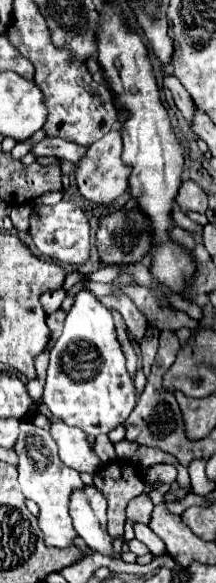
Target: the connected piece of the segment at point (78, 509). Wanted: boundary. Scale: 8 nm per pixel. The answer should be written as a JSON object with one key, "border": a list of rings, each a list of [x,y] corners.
{"border":[[[83,486],[71,494],[69,514],[73,518],[73,526],[77,534],[85,540],[85,544],[107,558],[121,558],[115,554],[111,536],[107,534],[107,502],[101,496],[101,490],[95,486]]]}

